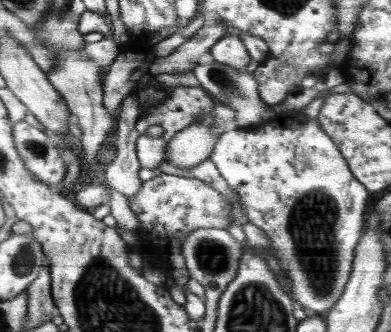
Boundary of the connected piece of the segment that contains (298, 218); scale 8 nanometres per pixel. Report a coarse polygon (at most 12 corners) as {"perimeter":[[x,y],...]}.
{"perimeter":[[317,119],[228,128],[209,158],[317,315],[368,191]]}

